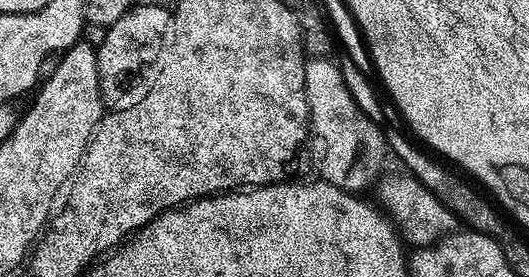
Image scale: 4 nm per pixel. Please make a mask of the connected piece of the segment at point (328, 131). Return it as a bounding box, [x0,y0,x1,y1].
[304,58,388,193]

